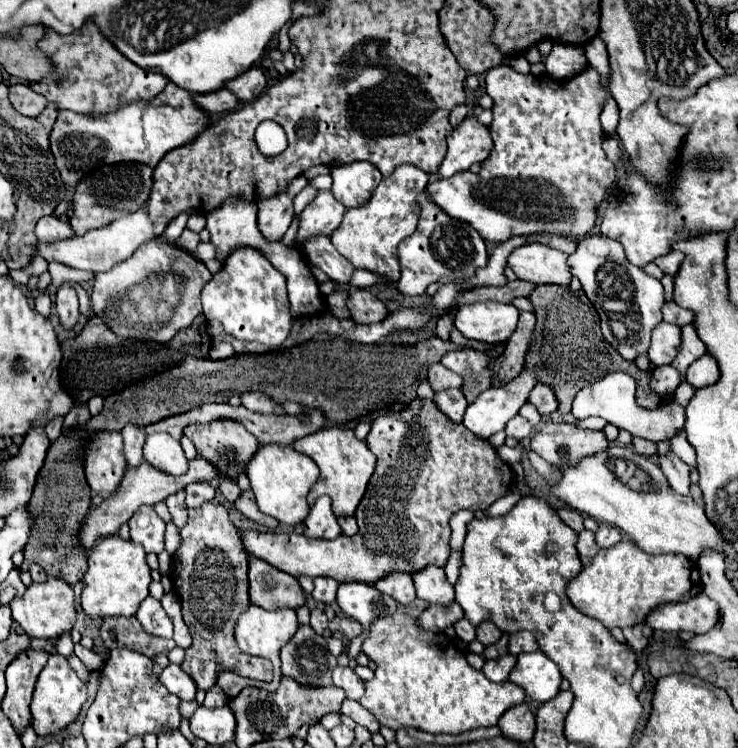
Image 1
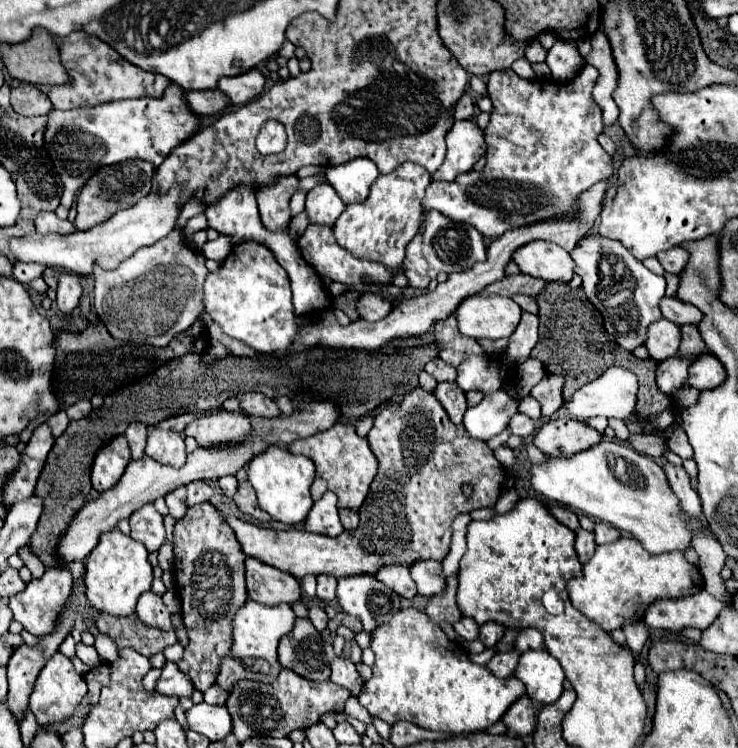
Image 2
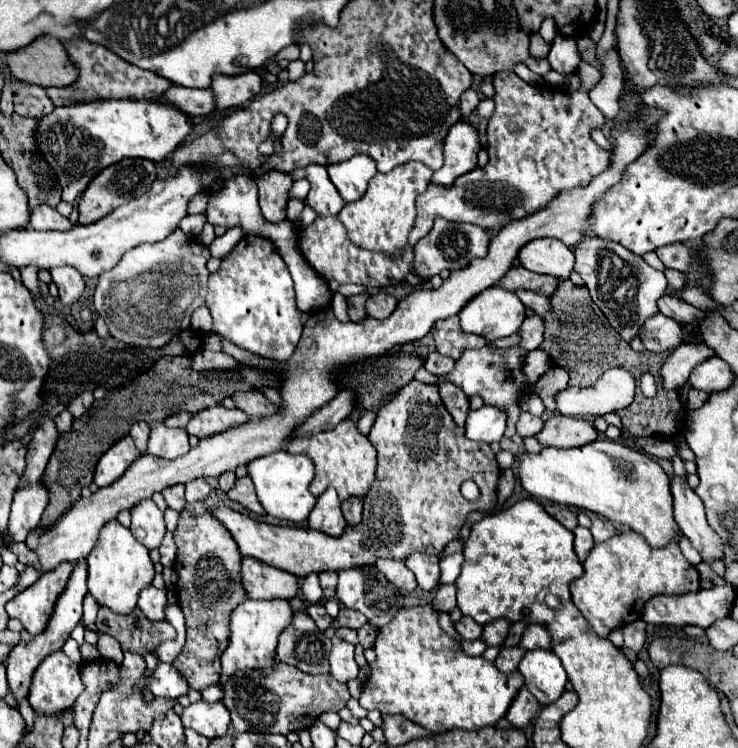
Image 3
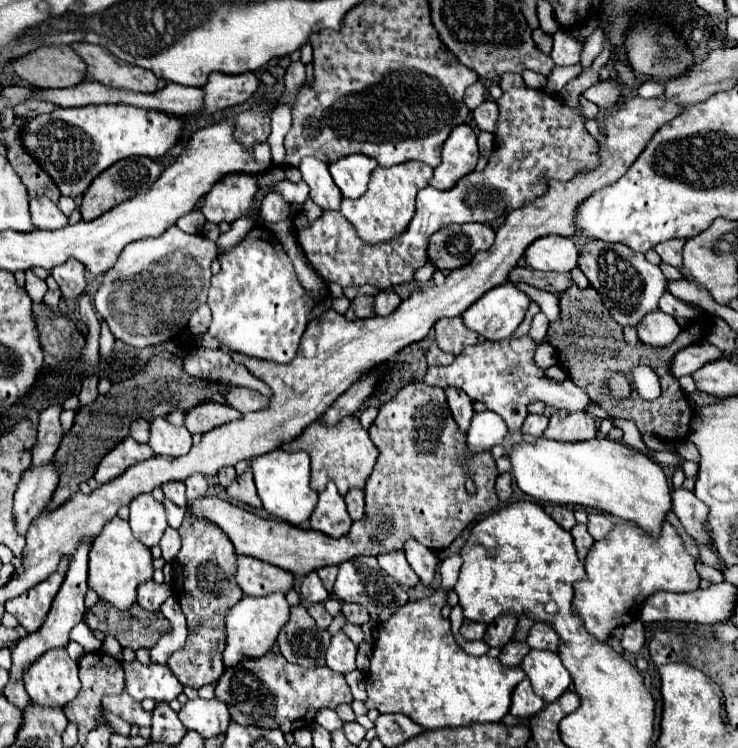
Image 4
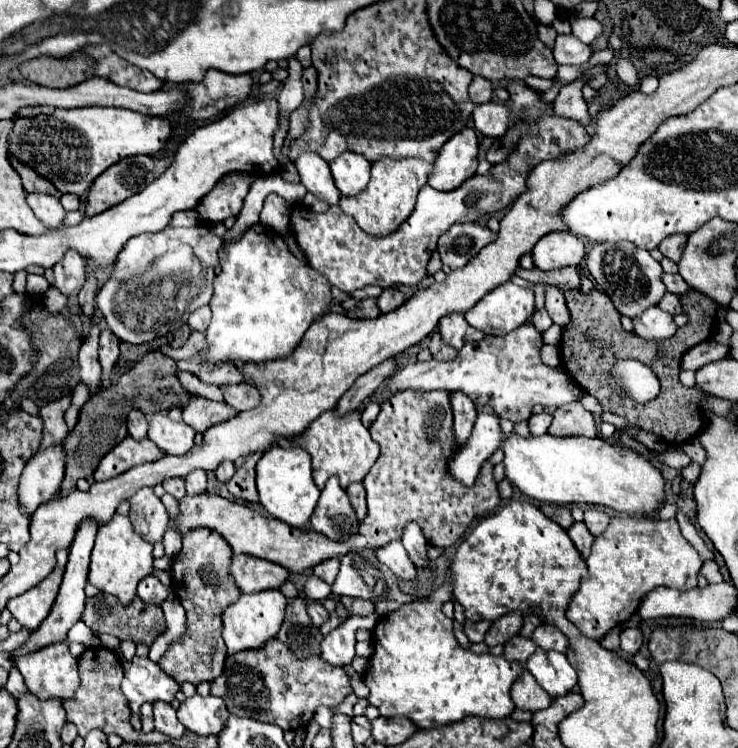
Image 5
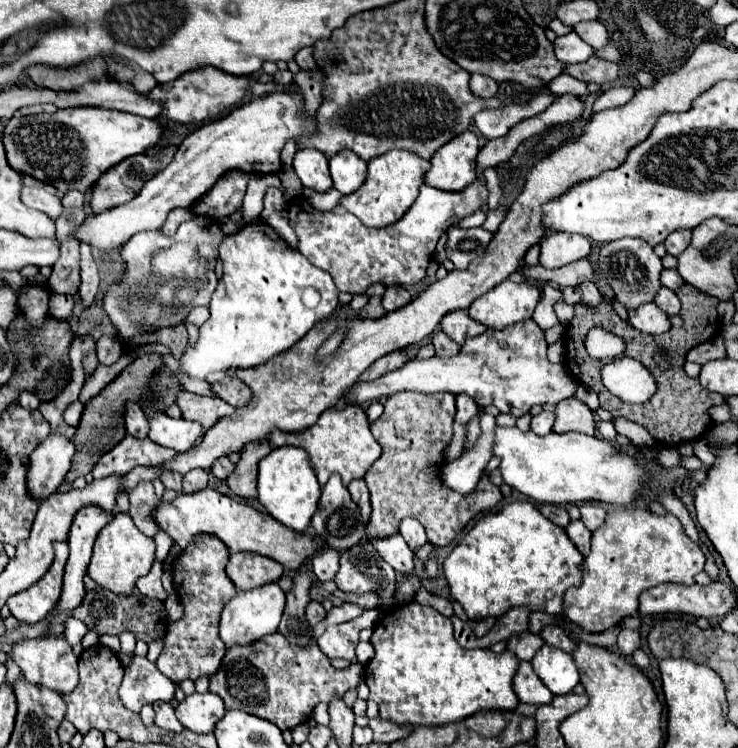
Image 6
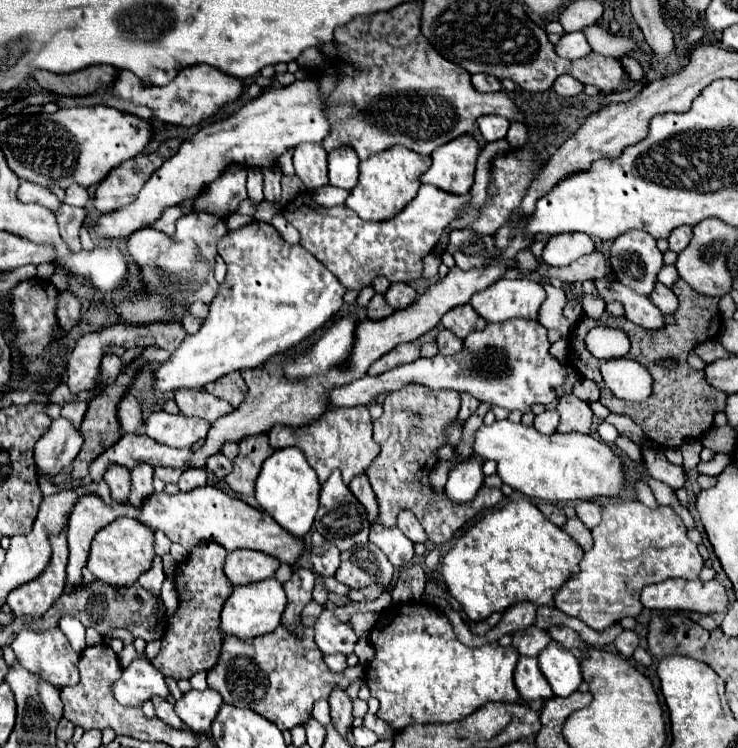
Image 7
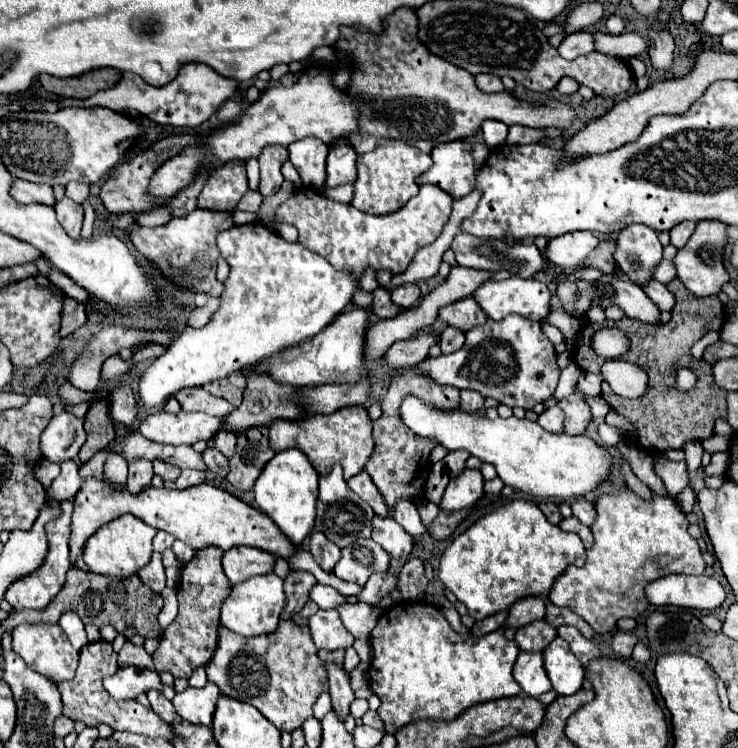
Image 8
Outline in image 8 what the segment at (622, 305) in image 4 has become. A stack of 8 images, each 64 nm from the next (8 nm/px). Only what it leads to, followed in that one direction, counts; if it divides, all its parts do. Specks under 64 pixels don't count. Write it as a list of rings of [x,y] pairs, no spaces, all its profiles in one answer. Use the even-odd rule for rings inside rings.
[[[632,224],[618,234],[616,264],[630,280],[634,280],[634,284],[642,286],[642,282],[648,282],[660,260],[662,244],[650,226]]]

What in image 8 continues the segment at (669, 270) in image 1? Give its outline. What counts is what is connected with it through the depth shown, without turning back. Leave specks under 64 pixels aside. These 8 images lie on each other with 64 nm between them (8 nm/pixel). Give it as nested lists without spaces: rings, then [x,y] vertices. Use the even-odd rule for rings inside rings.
[[[686,220],[686,222],[676,224],[676,226],[670,230],[670,238],[672,238],[670,242],[672,242],[676,248],[682,248],[682,246],[688,242],[688,238],[692,236],[694,228],[696,228],[696,222],[692,222],[692,220]]]

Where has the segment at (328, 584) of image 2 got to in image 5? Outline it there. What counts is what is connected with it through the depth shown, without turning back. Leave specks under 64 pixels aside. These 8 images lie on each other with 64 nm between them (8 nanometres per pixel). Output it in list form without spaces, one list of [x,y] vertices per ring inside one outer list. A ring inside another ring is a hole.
[[[328,558],[328,560],[324,560],[324,562],[320,562],[320,564],[314,566],[314,574],[318,578],[322,578],[324,582],[332,584],[334,578],[336,578],[336,574],[338,574],[338,566],[340,566],[338,558]]]

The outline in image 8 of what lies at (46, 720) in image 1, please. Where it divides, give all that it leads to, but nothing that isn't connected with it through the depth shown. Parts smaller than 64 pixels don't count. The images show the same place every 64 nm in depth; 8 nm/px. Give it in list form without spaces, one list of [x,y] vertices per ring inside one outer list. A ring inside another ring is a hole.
[[[20,624],[14,632],[12,632],[12,648],[14,652],[20,654],[20,658],[36,672],[44,674],[46,678],[50,678],[52,682],[60,682],[60,680],[70,680],[76,674],[76,666],[78,666],[78,652],[74,650],[74,646],[70,644],[68,636],[64,634],[64,630],[60,628],[60,624]]]

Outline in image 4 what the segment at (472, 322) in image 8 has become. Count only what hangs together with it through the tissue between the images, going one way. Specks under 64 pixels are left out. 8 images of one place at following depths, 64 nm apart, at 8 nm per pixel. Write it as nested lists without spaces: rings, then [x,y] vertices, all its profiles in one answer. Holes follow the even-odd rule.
[[[460,316],[438,320],[436,326],[434,326],[434,332],[436,332],[438,346],[442,350],[452,352],[452,354],[460,354],[464,346],[484,342],[484,336],[474,332],[474,330],[470,330],[470,328],[466,328]]]

